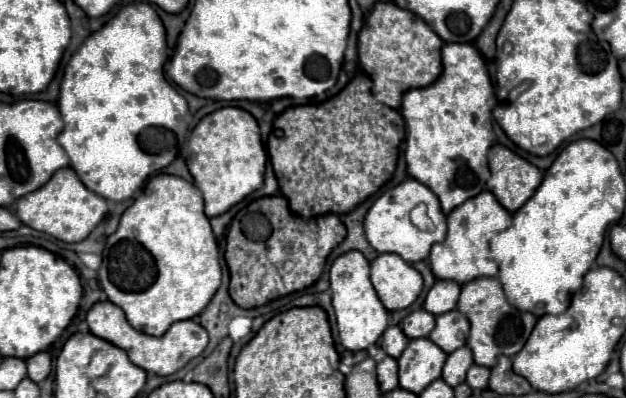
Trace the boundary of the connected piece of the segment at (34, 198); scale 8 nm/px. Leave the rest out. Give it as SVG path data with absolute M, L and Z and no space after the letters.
M70 167L56 171L46 185L16 201L16 215L24 225L48 233L64 243L78 243L86 239L92 233L92 229L106 217L106 213L106 199L96 195L94 191L88 191L88 187L84 187L84 183Z

